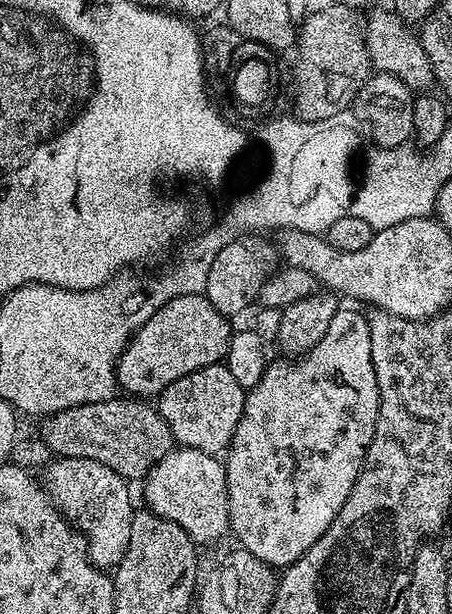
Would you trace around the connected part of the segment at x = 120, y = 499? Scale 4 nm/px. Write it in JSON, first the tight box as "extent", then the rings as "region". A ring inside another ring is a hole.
{"extent":[43,458,135,571],"region":[[[56,458],[51,462],[43,483],[52,503],[84,534],[88,555],[95,567],[106,571],[118,567],[128,549],[135,512],[128,482],[103,462],[89,458]]]}

